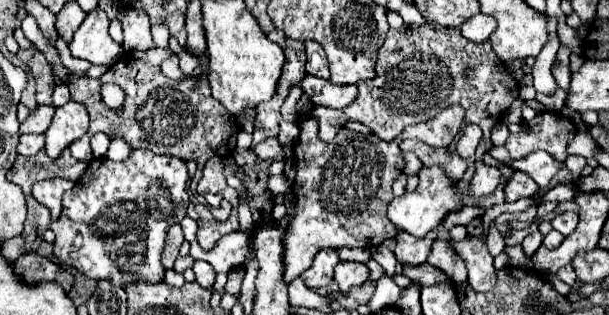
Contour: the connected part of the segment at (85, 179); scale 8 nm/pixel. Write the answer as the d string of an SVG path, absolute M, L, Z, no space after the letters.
M132 151L126 161L114 163L110 159L92 159L80 181L64 195L62 213L50 223L56 235L54 255L78 269L82 275L100 281L106 279L112 285L124 287L132 281L160 283L164 277L164 267L160 263L166 233L170 225L180 223L186 217L188 193L186 193L186 163L170 155L154 155L152 151Z

